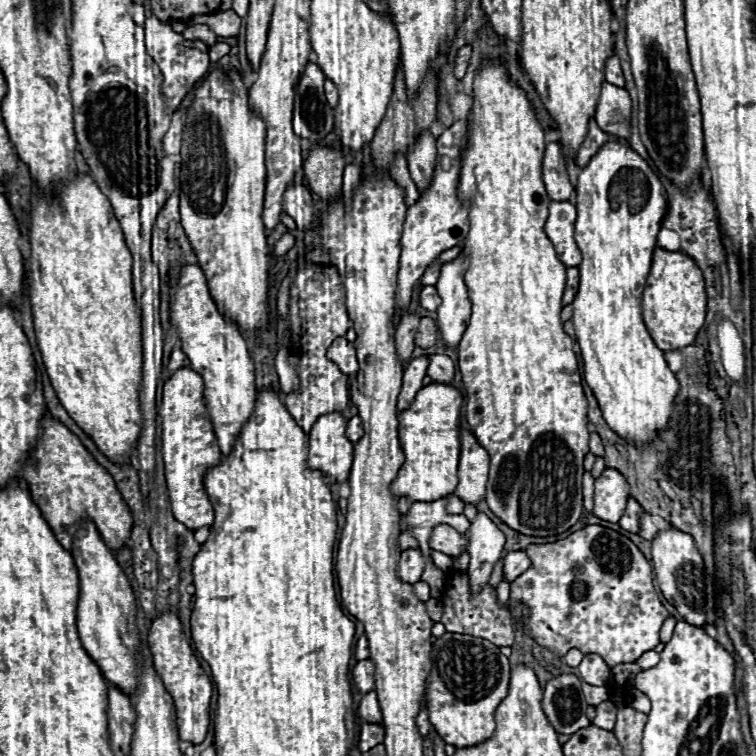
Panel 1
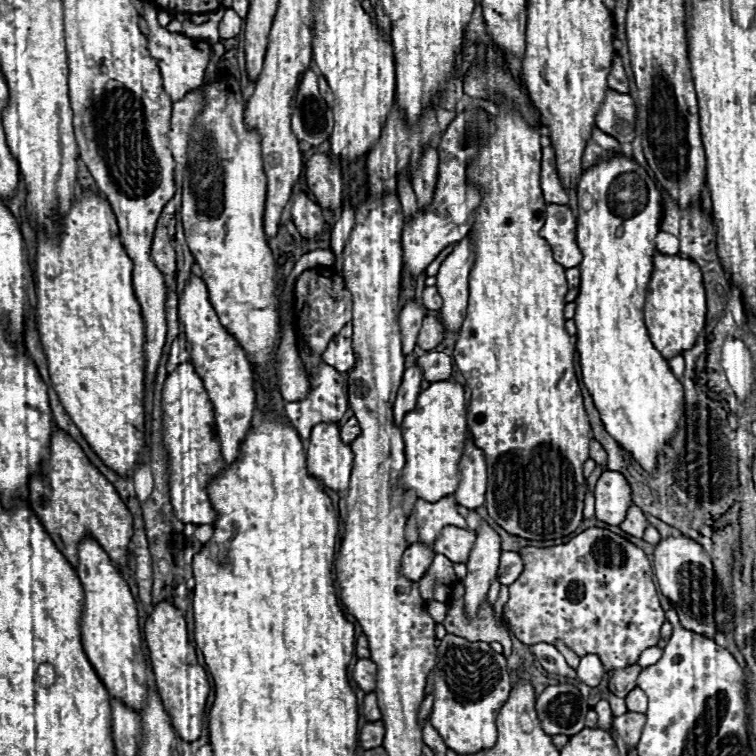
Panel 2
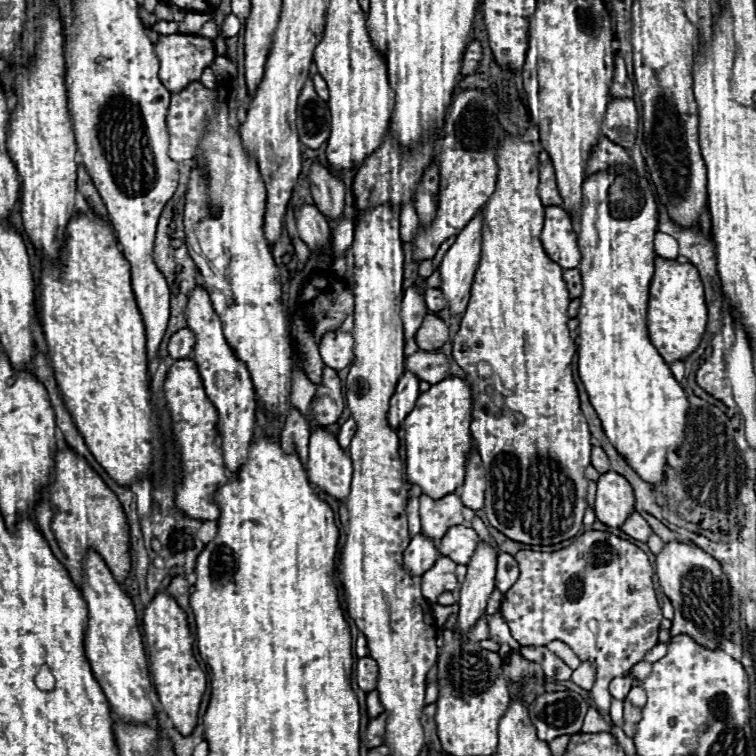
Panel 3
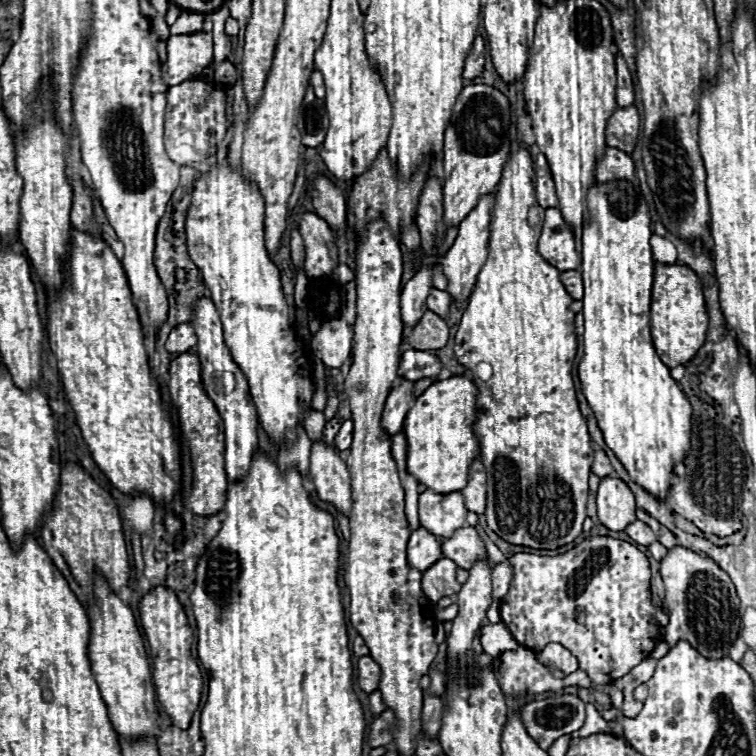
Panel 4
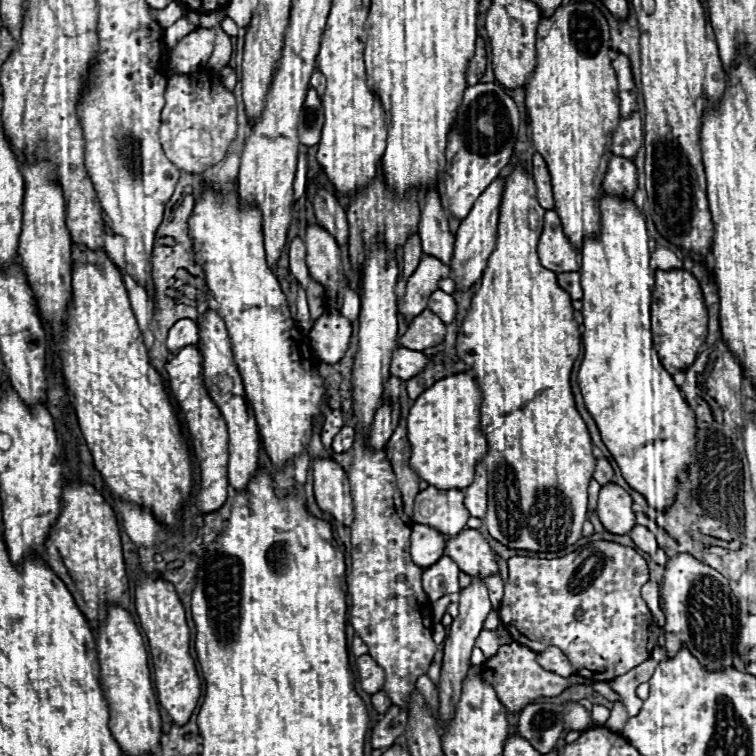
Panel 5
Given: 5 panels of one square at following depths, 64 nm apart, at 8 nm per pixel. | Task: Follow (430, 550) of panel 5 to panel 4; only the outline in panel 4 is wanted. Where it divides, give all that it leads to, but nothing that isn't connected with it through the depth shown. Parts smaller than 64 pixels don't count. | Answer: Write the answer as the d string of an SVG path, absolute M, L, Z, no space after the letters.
M424 528L414 530L408 542L408 564L424 572L440 558L442 558L440 540L432 538L432 534L428 534L428 530Z

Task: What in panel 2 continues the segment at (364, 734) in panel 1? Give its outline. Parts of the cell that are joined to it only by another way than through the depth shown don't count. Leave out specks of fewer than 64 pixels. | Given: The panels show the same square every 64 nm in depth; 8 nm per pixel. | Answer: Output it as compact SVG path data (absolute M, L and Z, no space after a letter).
M382 720L378 722L368 722L362 732L360 732L360 746L364 750L370 750L370 748L376 748L382 744L382 738L384 738L384 726L382 726Z

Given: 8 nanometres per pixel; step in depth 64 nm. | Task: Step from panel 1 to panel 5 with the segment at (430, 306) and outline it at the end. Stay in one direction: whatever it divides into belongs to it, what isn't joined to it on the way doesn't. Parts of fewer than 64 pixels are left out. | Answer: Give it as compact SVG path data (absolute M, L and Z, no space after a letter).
M436 290L432 292L432 296L428 298L428 308L438 314L442 318L444 324L452 322L454 320L454 314L456 314L456 302L450 294L442 292L442 290Z

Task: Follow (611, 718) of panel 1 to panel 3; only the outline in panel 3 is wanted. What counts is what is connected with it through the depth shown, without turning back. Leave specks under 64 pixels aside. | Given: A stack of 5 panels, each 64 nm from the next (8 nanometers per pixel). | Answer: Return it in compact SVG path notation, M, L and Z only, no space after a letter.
M588 530L574 540L574 544L556 552L520 550L516 554L520 576L514 586L504 594L500 606L512 636L522 646L546 646L552 640L566 642L580 660L592 660L596 666L596 682L592 688L596 710L608 720L610 692L608 684L616 676L626 676L644 654L658 644L658 632L662 622L662 610L656 600L652 584L652 566L648 556L628 540L622 540L610 532Z

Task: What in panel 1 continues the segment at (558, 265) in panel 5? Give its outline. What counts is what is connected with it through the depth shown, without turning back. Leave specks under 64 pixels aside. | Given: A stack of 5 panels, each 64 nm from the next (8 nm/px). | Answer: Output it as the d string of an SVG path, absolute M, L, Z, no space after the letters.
M550 202L550 216L546 220L544 232L552 240L558 258L570 268L582 262L582 252L574 242L574 222L576 222L576 206L570 202Z

